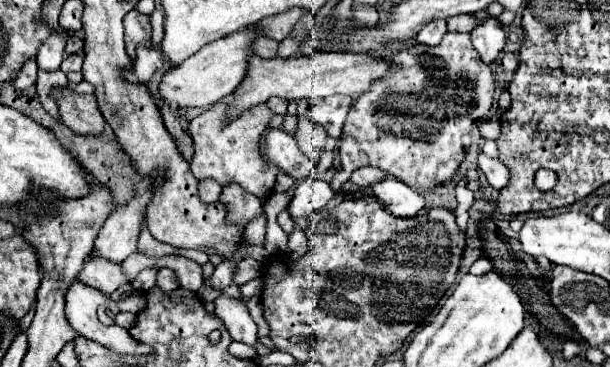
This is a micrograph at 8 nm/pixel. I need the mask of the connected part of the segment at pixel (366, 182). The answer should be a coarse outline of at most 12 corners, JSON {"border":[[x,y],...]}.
{"border":[[361,167],[353,171],[351,183],[369,187],[383,175],[381,169]]}

